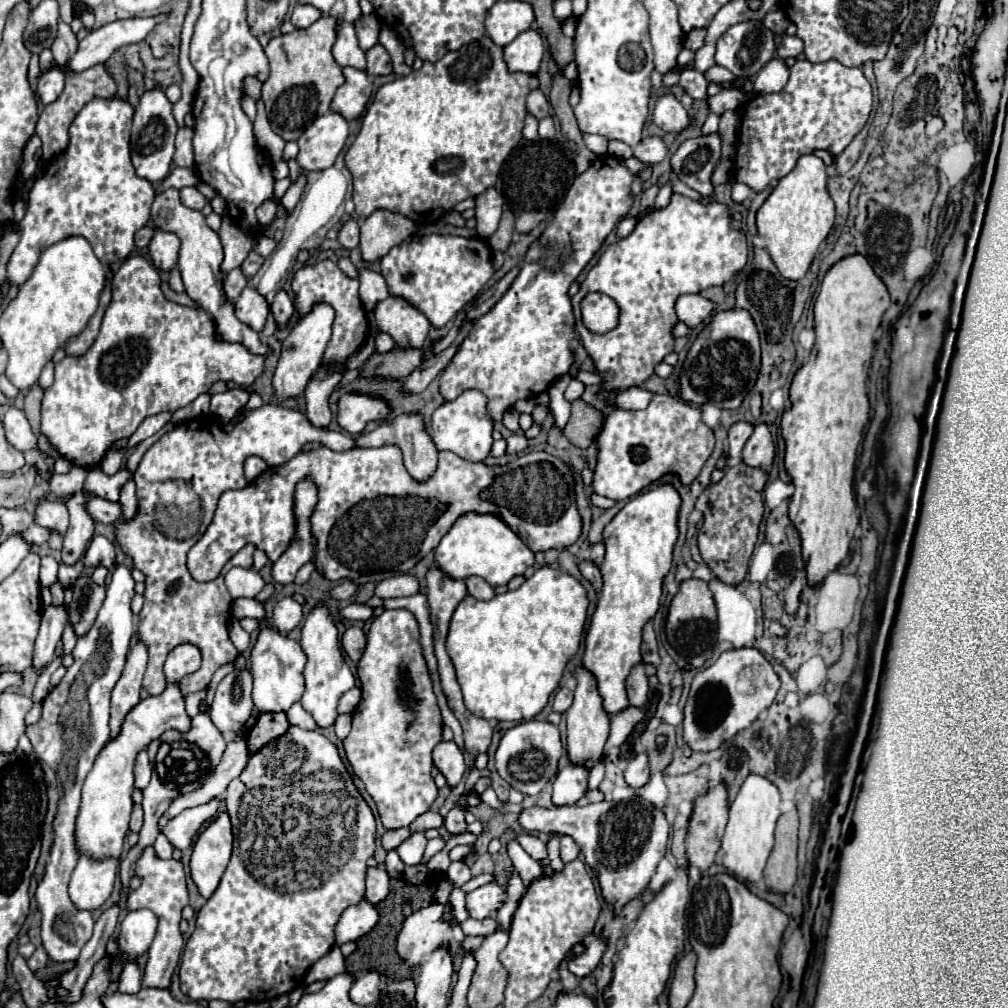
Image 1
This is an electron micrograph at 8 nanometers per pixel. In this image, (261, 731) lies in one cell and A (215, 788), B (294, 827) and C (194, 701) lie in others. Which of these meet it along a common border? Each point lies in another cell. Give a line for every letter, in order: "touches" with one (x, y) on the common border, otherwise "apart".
A: touches (249, 732)
B: touches (270, 741)
C: apart

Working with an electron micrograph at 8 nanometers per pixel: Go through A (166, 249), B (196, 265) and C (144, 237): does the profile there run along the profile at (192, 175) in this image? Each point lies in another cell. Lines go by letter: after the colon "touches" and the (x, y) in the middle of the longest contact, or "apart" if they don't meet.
A: apart
B: touches (166, 190)
C: apart

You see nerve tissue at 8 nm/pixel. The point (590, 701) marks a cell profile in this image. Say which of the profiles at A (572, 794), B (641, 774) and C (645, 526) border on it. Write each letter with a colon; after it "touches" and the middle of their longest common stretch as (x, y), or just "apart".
A: touches (579, 765)
B: apart
C: touches (597, 690)

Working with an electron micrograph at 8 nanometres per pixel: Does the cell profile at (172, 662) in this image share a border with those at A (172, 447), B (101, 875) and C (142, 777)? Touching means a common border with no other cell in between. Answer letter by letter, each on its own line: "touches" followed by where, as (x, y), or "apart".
A: touches (186, 675)
B: touches (98, 858)
C: touches (134, 767)

